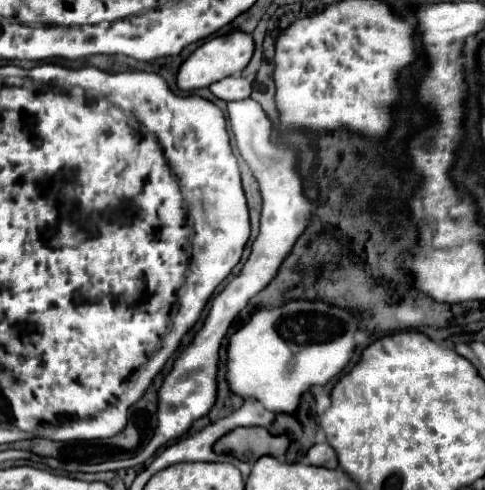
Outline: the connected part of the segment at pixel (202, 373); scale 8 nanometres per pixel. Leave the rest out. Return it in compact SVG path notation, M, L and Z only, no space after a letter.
M247 98L241 102L229 102L227 110L229 110L229 120L231 120L231 130L235 134L241 156L251 166L253 176L257 178L259 188L261 188L263 210L261 210L259 236L251 244L251 254L247 262L243 264L241 272L213 298L211 310L207 318L203 320L203 326L197 330L193 340L185 346L185 350L173 362L171 372L165 376L157 394L157 428L151 442L145 446L145 450L137 452L131 458L107 462L109 470L121 470L121 468L143 464L161 446L165 446L171 440L181 438L195 420L203 418L213 408L217 400L217 362L219 362L221 340L225 338L237 314L247 306L249 298L255 296L255 292L261 292L275 278L283 258L289 254L295 240L305 230L311 218L311 202L303 194L301 178L295 170L295 154L287 148L287 144L271 142L271 122L267 114L263 112L263 108L255 100Z

